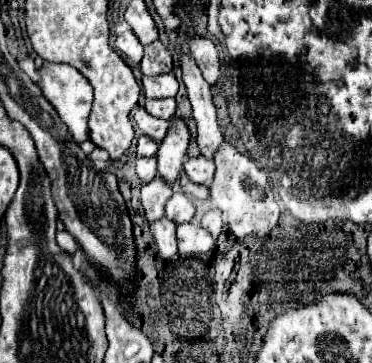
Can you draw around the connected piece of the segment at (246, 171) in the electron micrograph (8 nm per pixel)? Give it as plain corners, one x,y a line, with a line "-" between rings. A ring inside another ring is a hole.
225,142
215,154
215,166
217,170
209,186
209,196
211,202
225,214
229,232
237,238
245,238
251,234
257,238
265,238
279,220
279,206
275,202
267,174
259,170
245,154
237,152
229,142

